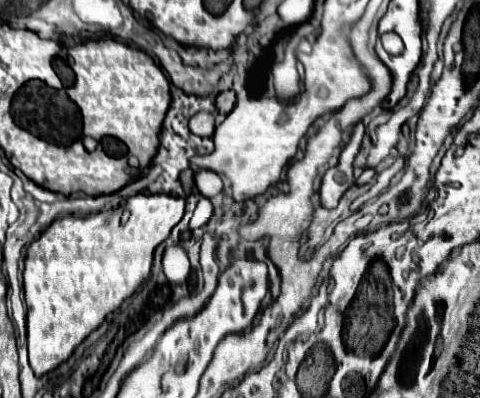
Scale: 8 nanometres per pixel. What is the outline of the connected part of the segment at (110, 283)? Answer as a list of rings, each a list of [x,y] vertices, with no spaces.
[[[135,194],[123,206],[111,212],[97,212],[87,218],[65,216],[53,222],[27,250],[23,288],[27,304],[27,342],[29,342],[29,364],[35,376],[43,376],[65,360],[71,358],[75,348],[97,330],[105,316],[115,312],[125,298],[133,296],[135,290],[151,274],[155,248],[171,234],[173,226],[181,220],[185,202],[167,194]]]

